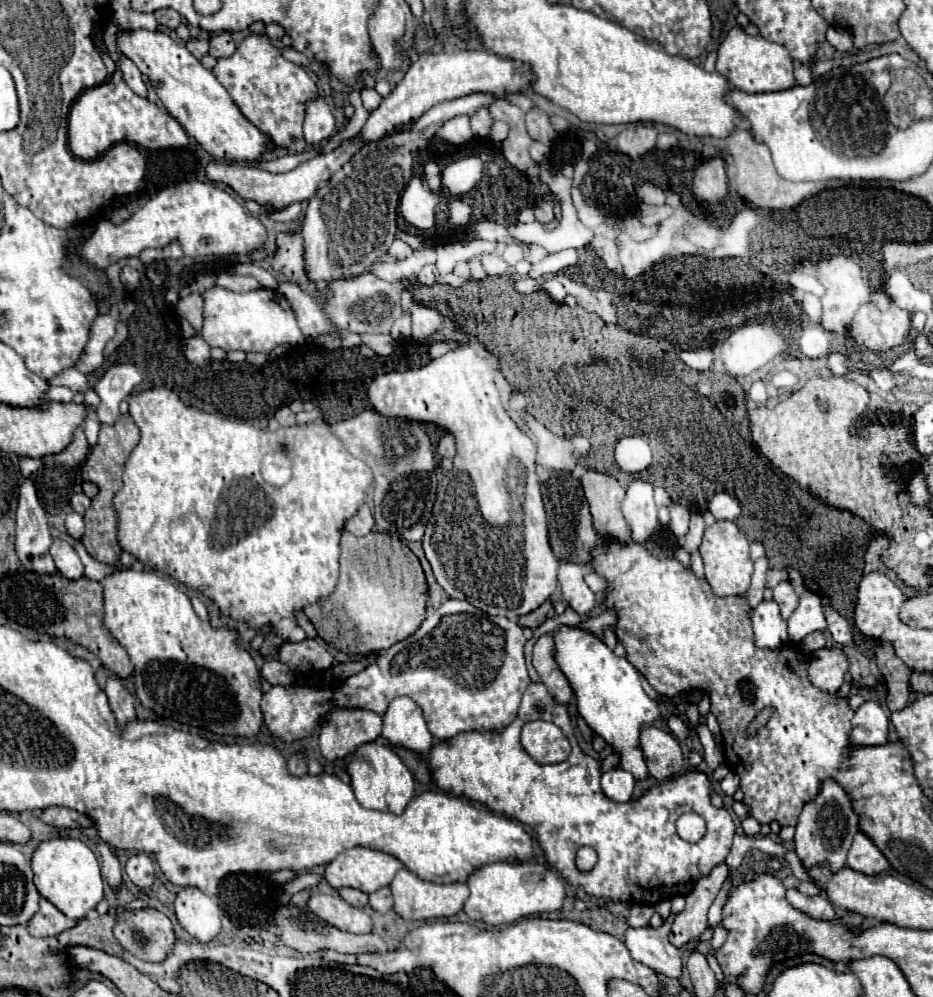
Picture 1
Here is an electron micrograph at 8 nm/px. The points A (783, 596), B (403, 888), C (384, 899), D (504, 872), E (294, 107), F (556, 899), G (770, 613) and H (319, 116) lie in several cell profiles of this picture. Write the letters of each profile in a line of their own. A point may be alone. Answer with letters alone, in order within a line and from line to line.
A
B
C
D F
E
G
H

